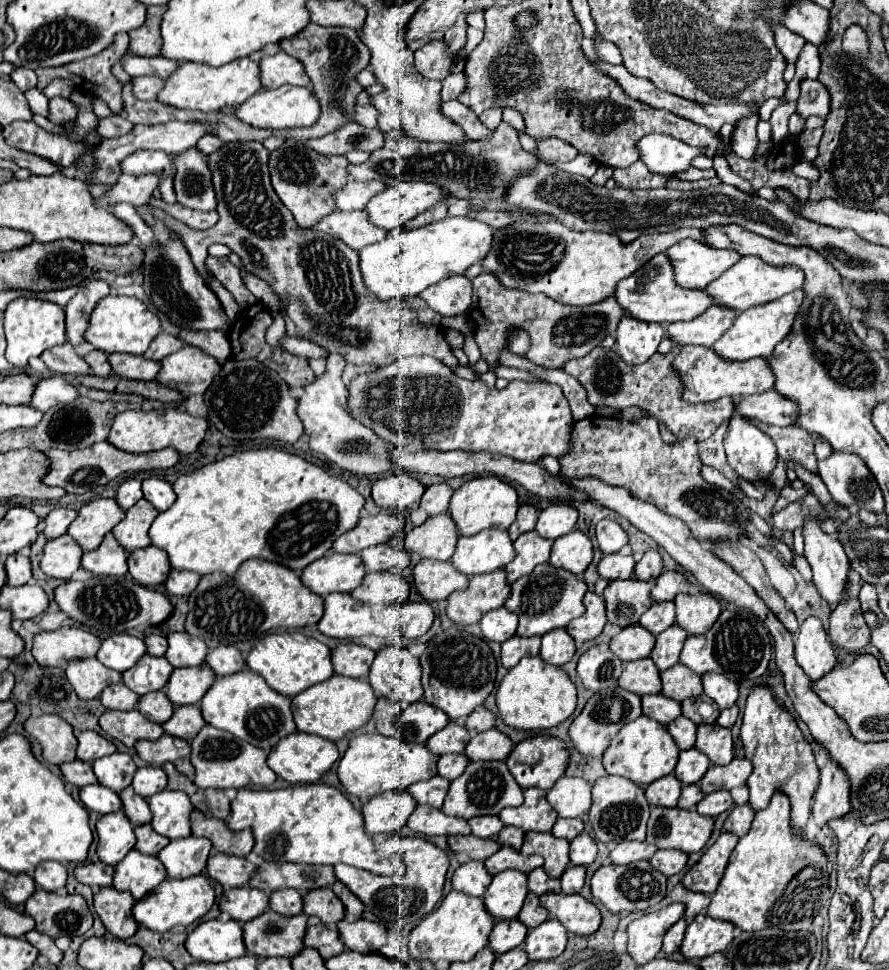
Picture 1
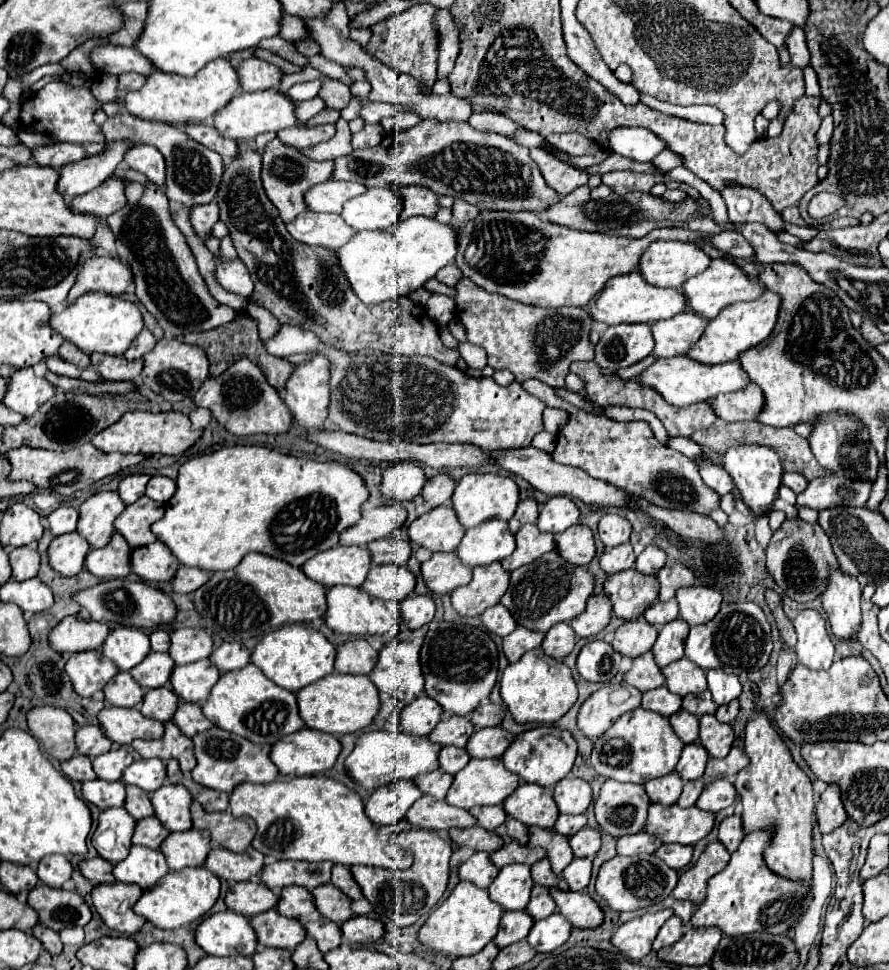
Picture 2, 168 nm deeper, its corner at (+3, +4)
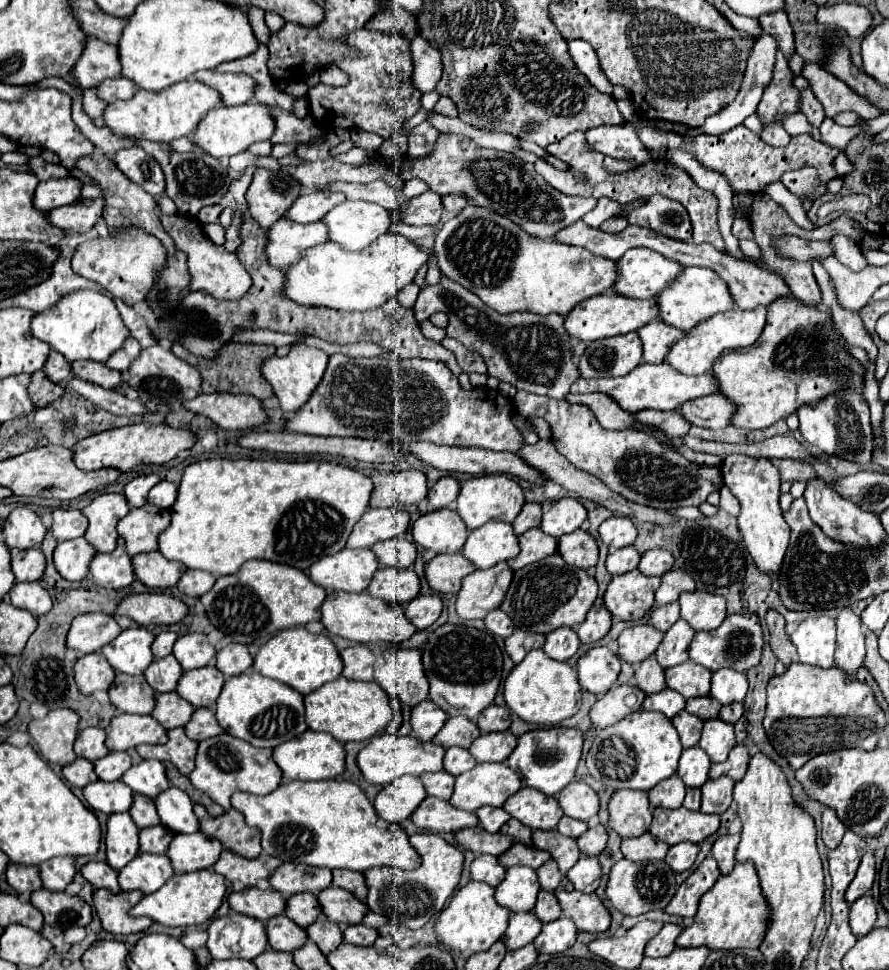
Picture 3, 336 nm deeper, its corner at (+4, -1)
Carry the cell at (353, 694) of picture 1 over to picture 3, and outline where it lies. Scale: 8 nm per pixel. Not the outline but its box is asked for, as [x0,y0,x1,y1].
[305,677,393,741]

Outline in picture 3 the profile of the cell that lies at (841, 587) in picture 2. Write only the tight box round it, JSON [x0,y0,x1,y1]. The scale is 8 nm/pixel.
[835,607,865,677]

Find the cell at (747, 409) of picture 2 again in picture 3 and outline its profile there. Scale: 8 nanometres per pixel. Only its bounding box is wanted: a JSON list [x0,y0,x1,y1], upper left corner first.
[679,393,737,429]

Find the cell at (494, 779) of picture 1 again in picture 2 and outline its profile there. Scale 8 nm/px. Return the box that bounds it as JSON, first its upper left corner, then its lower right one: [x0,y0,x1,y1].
[446,758,520,810]

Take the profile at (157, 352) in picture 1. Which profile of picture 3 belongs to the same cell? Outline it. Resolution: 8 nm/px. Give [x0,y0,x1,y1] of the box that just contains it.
[107,337,141,373]

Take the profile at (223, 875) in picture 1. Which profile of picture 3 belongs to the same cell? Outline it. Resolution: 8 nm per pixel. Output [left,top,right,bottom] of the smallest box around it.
[211,851,281,883]

